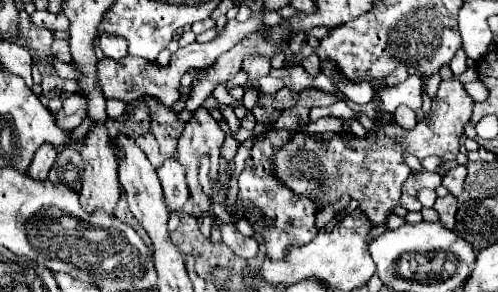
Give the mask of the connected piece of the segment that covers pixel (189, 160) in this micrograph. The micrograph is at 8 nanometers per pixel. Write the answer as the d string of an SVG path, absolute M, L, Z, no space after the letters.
M197 109L193 117L185 123L185 129L179 137L177 147L177 161L187 171L187 185L193 199L193 215L201 217L203 211L209 211L209 197L201 191L201 185L197 181L197 167L199 167L199 155L207 153L211 157L211 173L217 173L219 165L219 147L225 139L225 133L217 125L217 121L211 117L207 109Z

